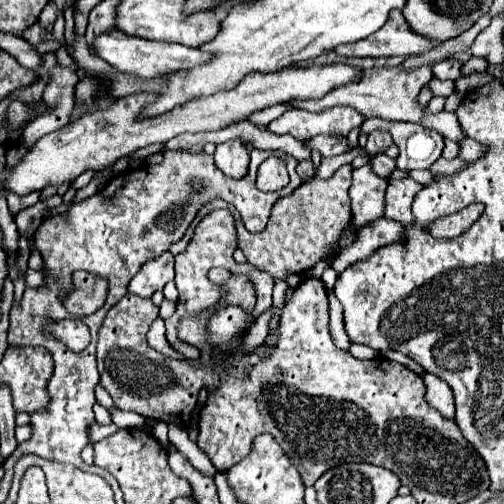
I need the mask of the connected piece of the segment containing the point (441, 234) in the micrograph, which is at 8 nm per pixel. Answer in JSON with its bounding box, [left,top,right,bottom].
[430,204,484,238]

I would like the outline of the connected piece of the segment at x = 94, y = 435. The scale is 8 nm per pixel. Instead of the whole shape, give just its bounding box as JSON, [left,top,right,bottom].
[90,424,118,442]

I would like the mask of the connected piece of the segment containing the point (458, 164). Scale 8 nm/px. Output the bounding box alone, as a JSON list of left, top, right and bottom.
[430,158,466,174]

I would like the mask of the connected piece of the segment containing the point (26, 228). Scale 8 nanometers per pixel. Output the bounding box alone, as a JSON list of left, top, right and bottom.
[16,202,48,238]

